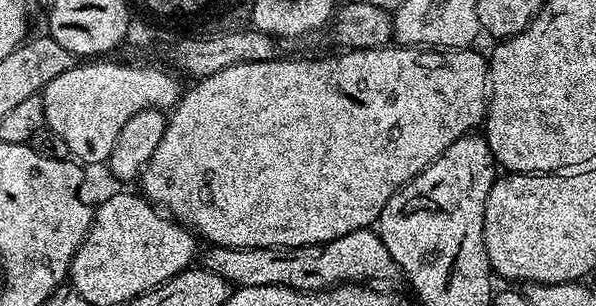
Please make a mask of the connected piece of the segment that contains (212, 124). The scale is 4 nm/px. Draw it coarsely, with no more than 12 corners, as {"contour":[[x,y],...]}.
{"contour":[[476,48],[193,81],[139,174],[214,246],[369,229],[485,121]]}

